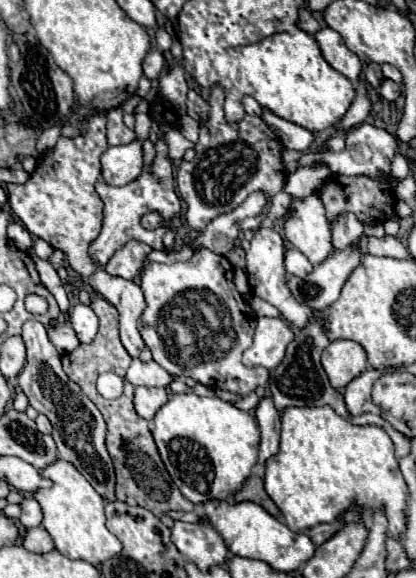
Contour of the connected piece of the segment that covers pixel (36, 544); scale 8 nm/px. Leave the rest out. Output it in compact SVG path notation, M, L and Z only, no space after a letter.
M44 527L28 529L26 535L24 535L24 543L22 545L28 551L34 551L34 553L50 553L50 551L54 551L52 537L48 535L48 531Z

